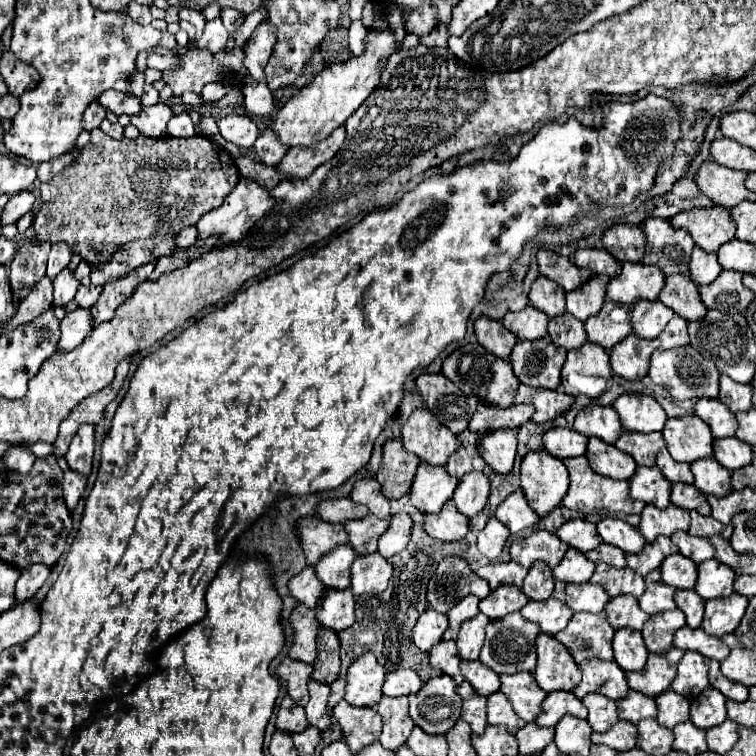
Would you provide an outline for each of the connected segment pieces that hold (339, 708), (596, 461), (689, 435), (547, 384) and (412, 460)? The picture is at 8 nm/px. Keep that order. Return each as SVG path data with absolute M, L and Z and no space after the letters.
M340 700L332 712L338 718L344 738L354 754L380 738L382 718L374 708L358 708L346 700Z
M598 438L588 440L586 458L596 474L612 480L630 480L636 472L632 456L626 456L626 452L620 452L616 446L610 446Z
M698 416L668 418L662 436L668 444L668 452L676 462L696 462L712 456L712 432Z
M540 338L540 340L532 340L532 342L518 340L510 354L510 364L512 364L514 374L520 380L520 384L532 386L532 388L546 388L546 390L558 390L560 370L562 370L564 360L566 360L566 350L554 346L548 338Z
M388 440L384 444L384 458L376 474L376 480L382 486L382 494L388 500L402 498L412 486L418 464L420 458L406 452L402 440Z

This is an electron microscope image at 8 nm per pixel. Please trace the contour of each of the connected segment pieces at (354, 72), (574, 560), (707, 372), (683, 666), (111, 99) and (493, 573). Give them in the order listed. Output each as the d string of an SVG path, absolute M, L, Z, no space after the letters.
M370 30L366 38L366 52L362 56L352 56L346 62L334 62L322 68L310 78L310 84L294 92L294 96L274 114L276 118L266 122L268 128L276 134L280 144L288 148L308 148L324 140L334 132L334 128L340 128L380 84L380 74L392 52L396 52L394 34L390 30Z
M568 548L568 552L564 554L564 560L552 572L554 572L554 578L562 582L588 582L594 568L596 564L590 562L582 552Z
M690 346L674 348L674 350L656 350L650 360L648 376L658 384L664 386L674 400L698 400L698 398L718 398L718 368L712 360L702 358Z
M684 652L672 688L688 700L694 700L704 688L708 688L706 658L698 652Z
M106 90L98 102L104 106L104 110L110 110L114 114L128 114L128 116L134 116L138 114L142 108L140 108L140 98L136 96L128 96L128 94L122 94L122 92L116 92L116 90Z
M510 560L510 562L506 562L506 564L502 564L502 562L490 562L490 564L482 566L482 568L478 568L476 574L478 574L480 578L488 580L490 588L494 590L494 588L498 588L498 586L502 586L502 584L520 586L522 580L524 580L524 576L528 574L528 570Z

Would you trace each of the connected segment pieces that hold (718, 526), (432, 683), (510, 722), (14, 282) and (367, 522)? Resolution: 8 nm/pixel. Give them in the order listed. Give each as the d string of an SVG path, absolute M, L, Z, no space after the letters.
M690 512L690 530L688 534L692 536L704 536L710 538L714 534L722 536L722 538L730 538L732 536L732 524L722 524L718 520L714 520L712 516L700 516L698 512Z
M446 674L428 680L418 694L410 696L410 718L428 734L446 734L460 718L460 710L462 710L462 700L456 694L456 684Z
M494 692L488 698L488 724L502 724L508 728L508 732L516 734L526 722L516 716L516 712L512 710L510 702L502 692Z
M28 242L16 252L10 264L10 286L14 302L20 302L30 292L30 288L34 288L34 284L46 274L48 252L50 244L38 242Z
M368 514L362 520L346 520L344 528L348 534L348 544L358 554L370 554L370 552L376 552L378 538L386 532L388 520L382 520L382 518L376 518L374 514Z

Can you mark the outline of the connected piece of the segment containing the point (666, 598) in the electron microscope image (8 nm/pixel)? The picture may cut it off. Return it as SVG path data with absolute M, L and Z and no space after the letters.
M652 570L646 578L646 592L638 598L640 608L646 614L656 614L662 610L674 610L674 588L670 588L668 584L662 582L660 578L660 570Z

